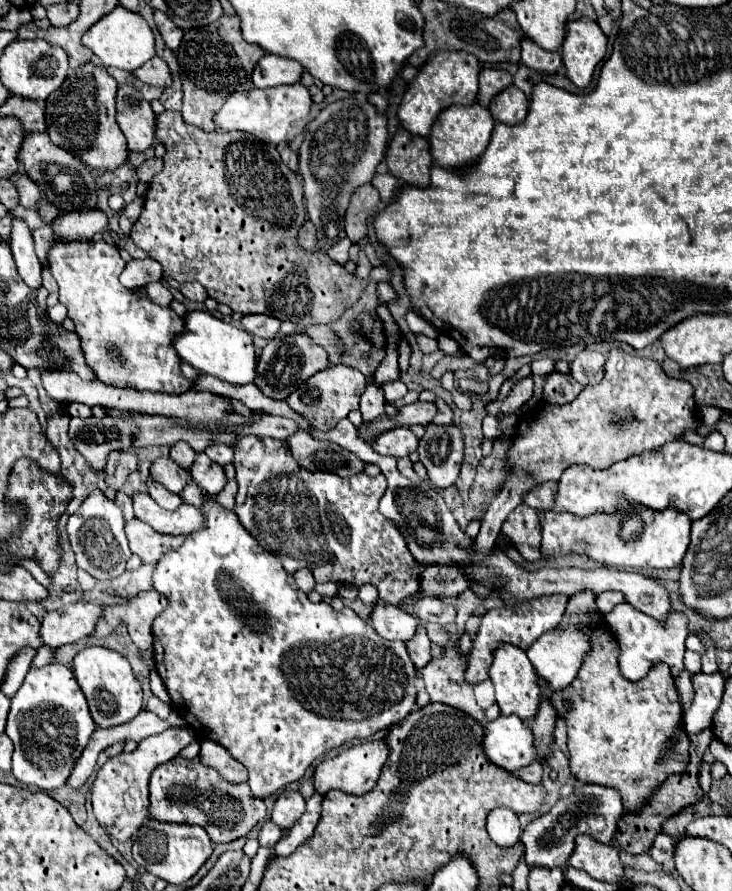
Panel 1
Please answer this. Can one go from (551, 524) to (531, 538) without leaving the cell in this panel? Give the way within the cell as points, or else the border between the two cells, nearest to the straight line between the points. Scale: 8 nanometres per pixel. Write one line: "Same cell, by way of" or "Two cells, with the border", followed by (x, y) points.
Two cells, with the border (521, 503), (526, 503), (527, 505), (530, 505), (532, 508), (541, 510), (541, 516), (539, 519), (542, 525), (541, 550), (545, 558)

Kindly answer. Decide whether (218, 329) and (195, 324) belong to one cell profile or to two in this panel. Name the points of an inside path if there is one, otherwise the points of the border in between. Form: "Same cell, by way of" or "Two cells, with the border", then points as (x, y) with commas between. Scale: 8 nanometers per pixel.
Same cell, by way of (207, 325)

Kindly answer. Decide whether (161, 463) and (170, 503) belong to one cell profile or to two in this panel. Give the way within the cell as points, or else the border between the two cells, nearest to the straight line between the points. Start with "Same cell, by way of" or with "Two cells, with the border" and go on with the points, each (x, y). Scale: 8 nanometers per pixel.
Two cells, with the border (150, 477), (152, 477), (156, 482), (159, 482), (162, 486), (165, 486), (168, 490), (170, 490), (171, 493), (179, 494)

